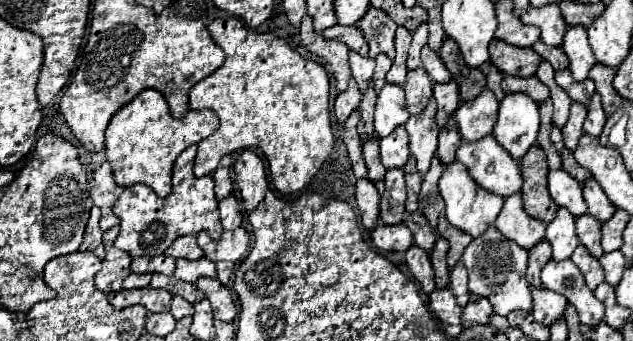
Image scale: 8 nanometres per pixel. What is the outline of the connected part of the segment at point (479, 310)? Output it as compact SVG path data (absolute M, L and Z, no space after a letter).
M470 293L470 301L466 307L462 307L462 325L474 325L474 323L488 323L488 317L492 313L492 305L484 297L476 297Z

